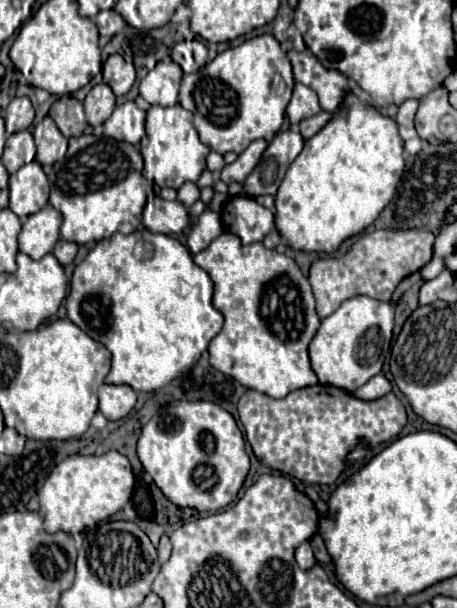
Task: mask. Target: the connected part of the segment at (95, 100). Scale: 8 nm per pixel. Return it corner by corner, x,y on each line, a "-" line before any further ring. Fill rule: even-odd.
95,85
85,97
85,117
91,127
97,127
109,119
115,109
115,93
109,85

